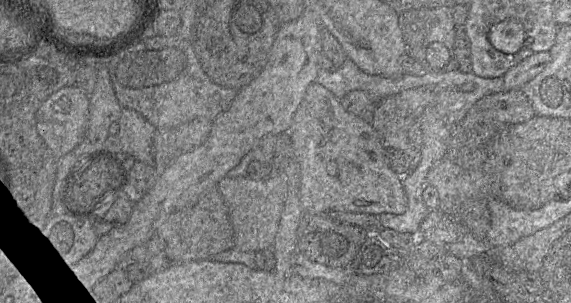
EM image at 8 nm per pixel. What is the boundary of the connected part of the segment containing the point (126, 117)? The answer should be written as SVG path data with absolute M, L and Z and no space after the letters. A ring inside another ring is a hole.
M122 108L118 124L121 152L130 154L137 162L155 167L153 135L156 128L140 113L126 108Z

